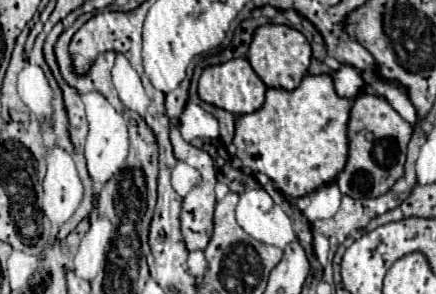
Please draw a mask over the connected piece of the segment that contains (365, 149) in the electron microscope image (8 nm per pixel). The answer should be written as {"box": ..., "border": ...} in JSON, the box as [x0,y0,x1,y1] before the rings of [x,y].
{"box":[336,92,412,198],"border":[[[360,92],[352,102],[348,120],[348,162],[336,176],[340,192],[350,198],[376,198],[386,194],[404,174],[406,146],[410,136],[412,126],[384,98]]]}

